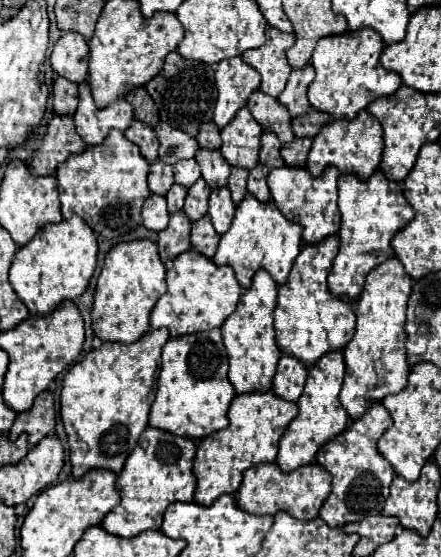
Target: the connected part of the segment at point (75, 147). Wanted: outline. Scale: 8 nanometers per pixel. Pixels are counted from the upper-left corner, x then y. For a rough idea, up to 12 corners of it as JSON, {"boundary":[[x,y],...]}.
{"boundary":[[70,116],[48,122],[32,160],[34,176],[52,176],[86,150]]}

